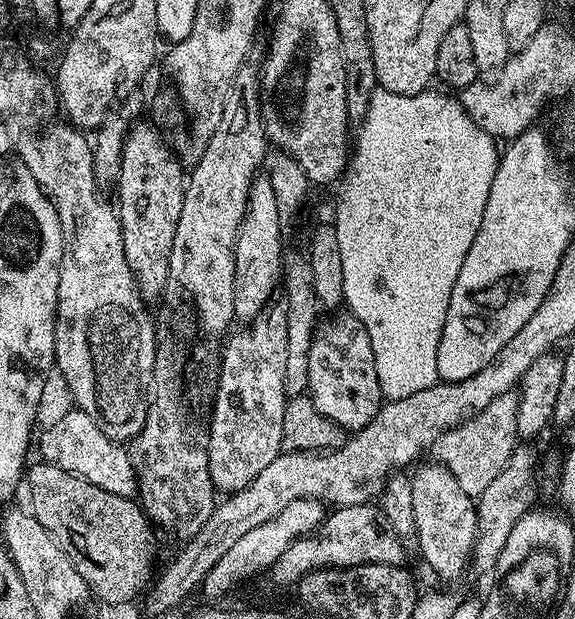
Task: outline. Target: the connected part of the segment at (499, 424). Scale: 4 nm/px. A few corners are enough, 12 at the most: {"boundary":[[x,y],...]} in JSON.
{"boundary":[[508,392],[444,432],[431,452],[476,498],[518,444]]}

